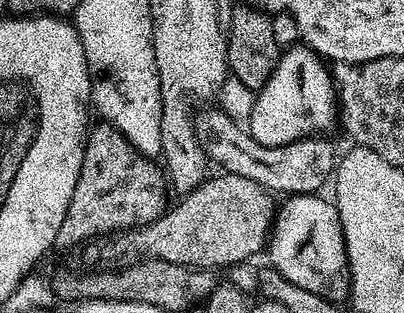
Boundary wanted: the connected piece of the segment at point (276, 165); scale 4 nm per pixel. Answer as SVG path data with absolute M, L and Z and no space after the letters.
M218 108L212 110L200 109L195 115L195 135L197 136L201 148L206 152L208 159L212 163L219 165L220 171L232 174L233 176L245 176L245 180L253 180L257 184L261 184L267 190L274 192L276 195L290 196L293 194L309 194L318 195L323 185L332 181L335 168L337 165L337 153L326 142L326 137L312 136L310 138L302 138L301 140L293 140L289 144L281 144L280 146L263 146L257 140L253 140L253 136L242 125L231 121L228 114L224 114Z

